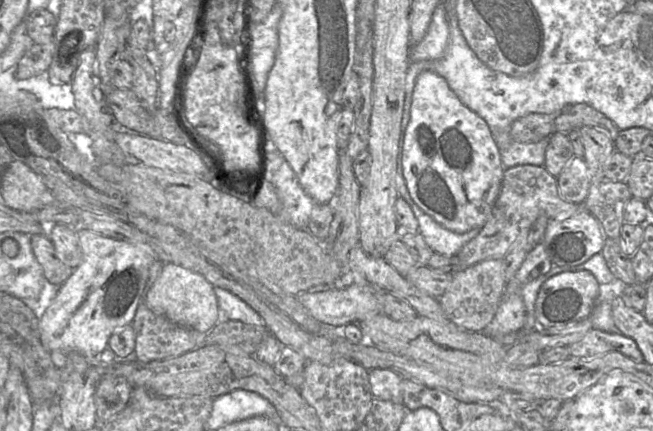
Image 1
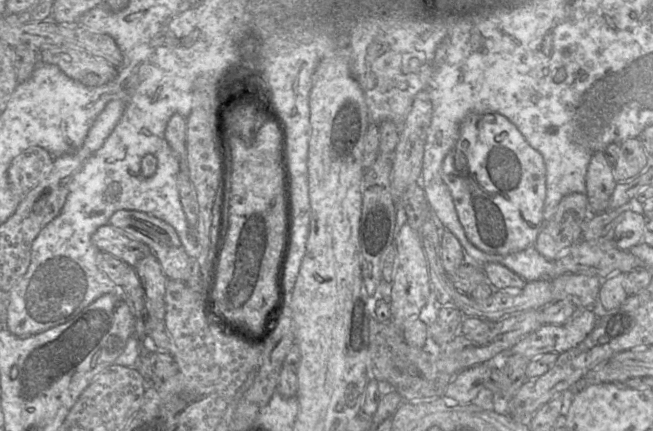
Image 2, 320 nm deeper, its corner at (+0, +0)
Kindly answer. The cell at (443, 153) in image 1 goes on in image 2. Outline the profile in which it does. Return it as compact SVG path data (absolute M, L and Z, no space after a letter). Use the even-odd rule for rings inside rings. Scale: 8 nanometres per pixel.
M483 112L471 113L462 121L459 128L459 136L454 147L445 156L442 164L442 178L448 186L459 220L464 228L465 234L469 241L478 249L498 255L507 255L522 251L533 246L537 240L539 232L544 226L543 209L546 197L546 168L543 156L526 141L518 128L506 117L499 113Z

